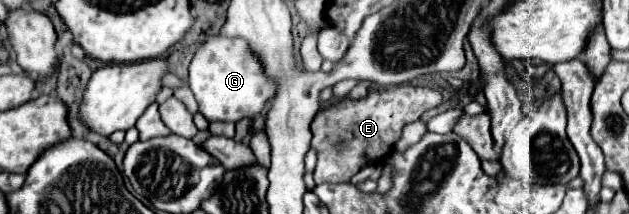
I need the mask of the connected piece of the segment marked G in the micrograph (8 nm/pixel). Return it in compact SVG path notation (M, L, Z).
M211 35L203 41L189 65L189 87L199 103L199 113L207 121L239 121L263 111L265 103L275 95L275 79L271 79L247 41L241 37Z

